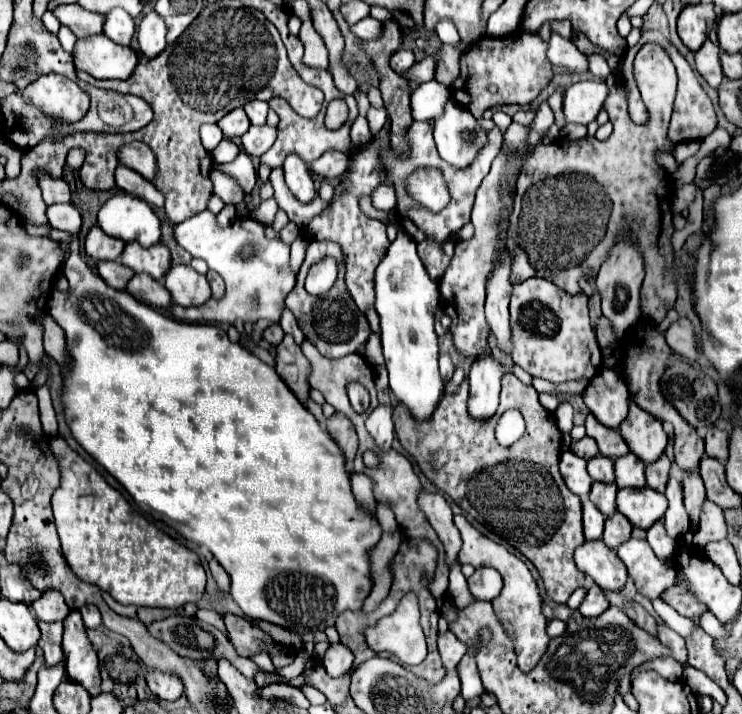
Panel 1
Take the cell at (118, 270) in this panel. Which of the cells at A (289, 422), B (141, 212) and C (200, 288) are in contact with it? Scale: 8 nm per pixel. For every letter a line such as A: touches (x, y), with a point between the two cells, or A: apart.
A: touches (109, 285)
B: apart
C: apart

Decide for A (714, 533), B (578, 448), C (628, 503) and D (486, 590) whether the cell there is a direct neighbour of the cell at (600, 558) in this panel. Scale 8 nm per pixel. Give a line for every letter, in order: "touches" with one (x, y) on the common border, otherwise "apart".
A: apart
B: apart
C: apart
D: apart

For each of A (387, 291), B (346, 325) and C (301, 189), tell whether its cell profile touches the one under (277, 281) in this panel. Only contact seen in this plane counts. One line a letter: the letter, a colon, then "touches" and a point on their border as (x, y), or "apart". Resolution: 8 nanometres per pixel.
A: apart
B: touches (288, 293)
C: apart

